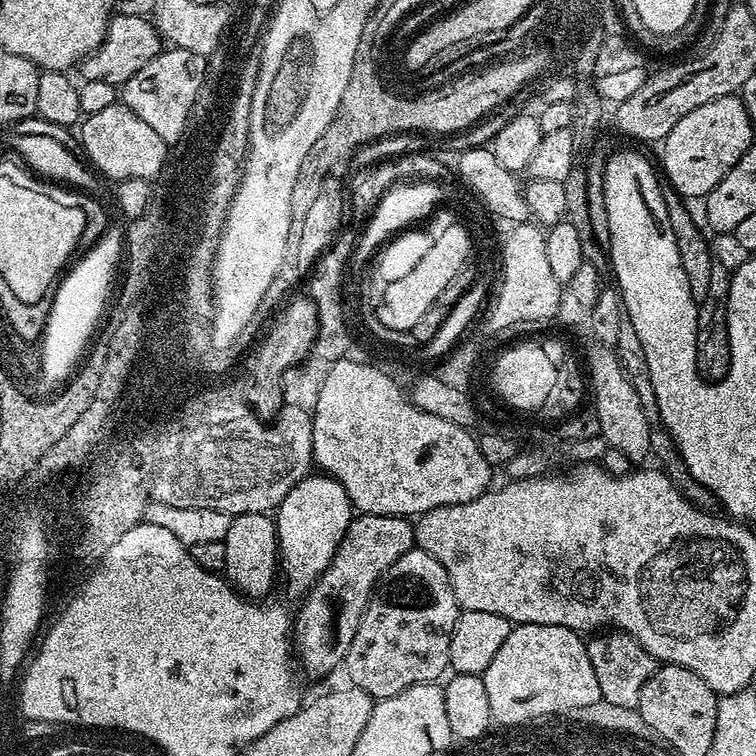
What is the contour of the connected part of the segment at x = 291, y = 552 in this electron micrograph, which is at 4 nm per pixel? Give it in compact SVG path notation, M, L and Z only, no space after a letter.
M309 474L305 480L298 482L286 494L286 498L276 509L274 519L276 522L276 542L278 545L278 568L288 579L288 588L292 592L307 593L308 589L315 584L318 577L324 573L326 566L334 558L346 530L350 526L354 509L352 499L346 494L344 487L327 474Z

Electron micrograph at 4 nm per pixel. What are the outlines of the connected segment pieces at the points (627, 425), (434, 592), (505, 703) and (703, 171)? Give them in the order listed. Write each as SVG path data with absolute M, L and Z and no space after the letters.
M598 348L598 351L591 354L588 368L586 366L590 398L592 396L594 400L592 407L598 416L599 435L609 447L626 454L634 464L640 464L651 453L654 438L652 433L650 434L650 422L637 390L628 380L619 360L609 352L609 349Z
M413 546L409 552L402 554L402 558L398 558L398 562L394 562L394 566L385 570L368 600L358 634L354 634L354 642L350 642L350 650L342 665L343 671L348 671L352 679L349 680L351 687L366 690L366 694L377 701L402 694L402 690L410 686L439 681L439 676L449 671L450 638L454 634L454 622L460 617L461 611L444 567L430 558L430 554Z
M515 625L482 675L490 708L500 720L524 720L541 712L557 716L601 700L585 637L566 626Z
M739 95L714 98L714 102L706 102L706 106L698 106L698 110L690 110L690 114L686 114L686 118L682 118L682 122L678 122L678 126L674 126L674 130L670 130L670 134L662 142L665 172L663 175L666 180L668 175L667 183L670 188L672 183L673 190L680 195L680 198L707 196L710 190L714 190L714 186L718 186L718 182L722 182L722 178L726 178L726 174L730 174L738 158L742 158L742 154L746 154L748 147L754 143L752 132L754 132L754 125L750 122L750 114Z

